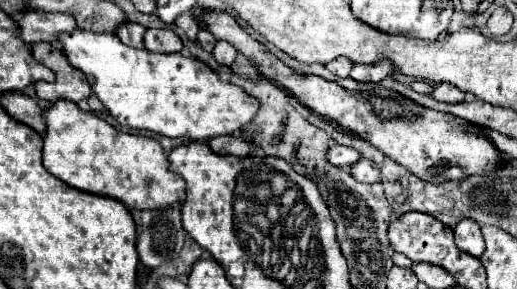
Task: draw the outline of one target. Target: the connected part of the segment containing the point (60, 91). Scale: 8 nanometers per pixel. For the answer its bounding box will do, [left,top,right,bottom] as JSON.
[31,42,91,102]

